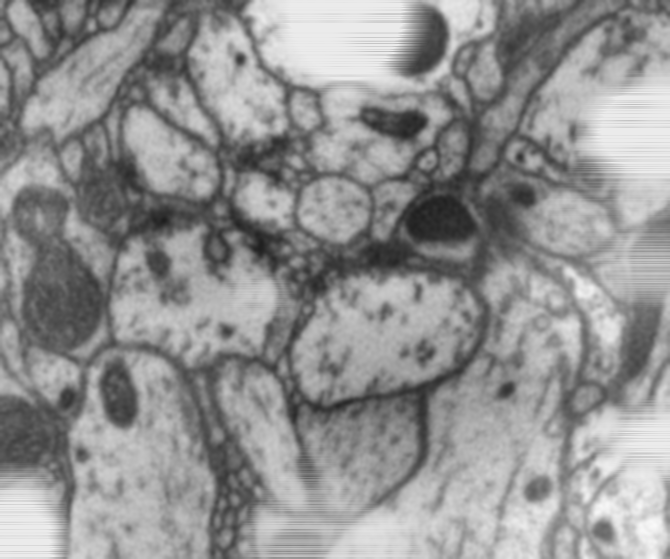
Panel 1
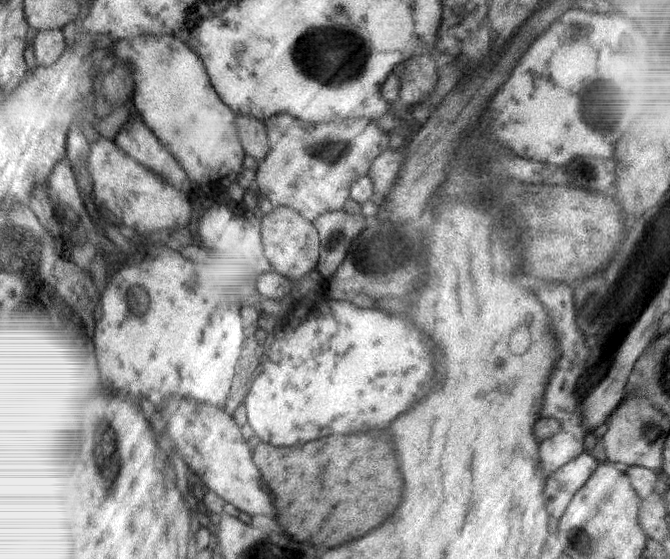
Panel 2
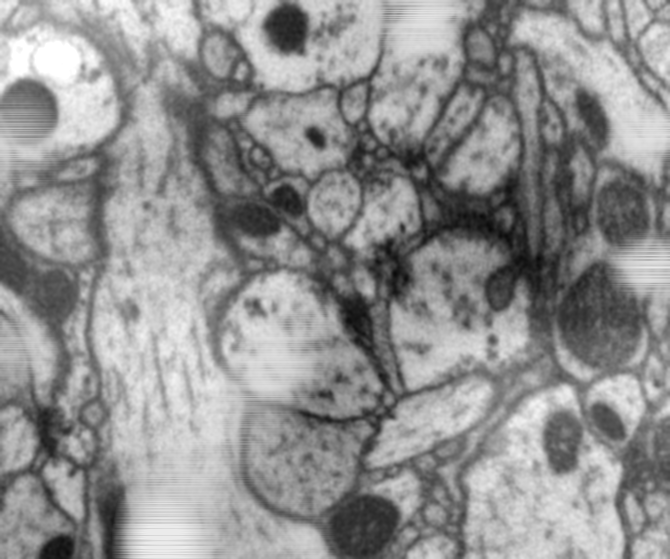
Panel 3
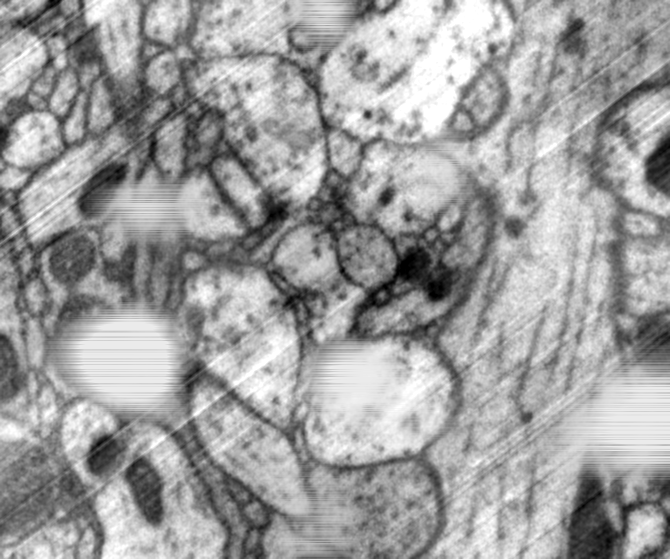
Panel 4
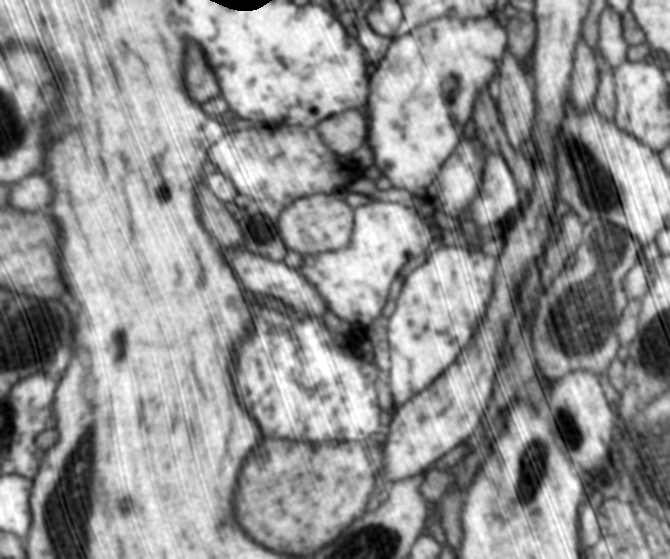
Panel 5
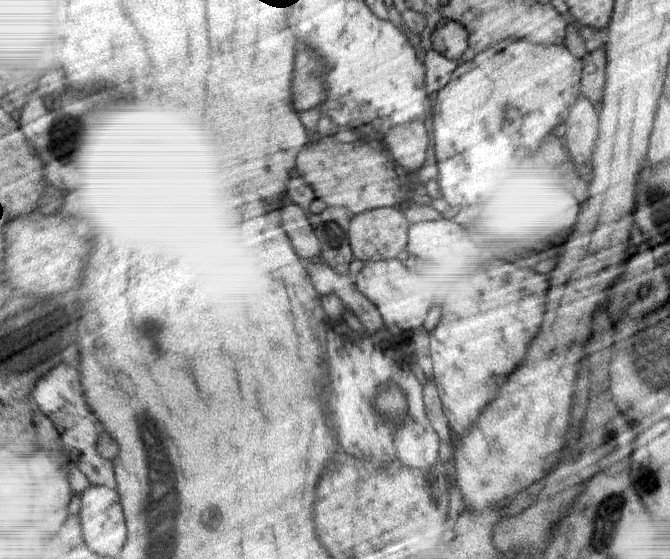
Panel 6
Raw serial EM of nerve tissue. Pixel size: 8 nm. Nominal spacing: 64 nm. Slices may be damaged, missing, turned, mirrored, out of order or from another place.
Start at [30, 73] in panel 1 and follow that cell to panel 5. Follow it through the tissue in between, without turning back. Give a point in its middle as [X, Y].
[611, 44]

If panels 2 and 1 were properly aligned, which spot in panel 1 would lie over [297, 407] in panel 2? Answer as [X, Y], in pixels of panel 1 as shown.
[338, 367]

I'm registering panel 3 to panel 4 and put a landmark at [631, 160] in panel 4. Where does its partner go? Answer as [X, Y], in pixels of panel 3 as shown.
[73, 108]

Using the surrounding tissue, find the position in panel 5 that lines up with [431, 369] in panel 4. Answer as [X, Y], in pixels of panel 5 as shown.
[247, 336]

